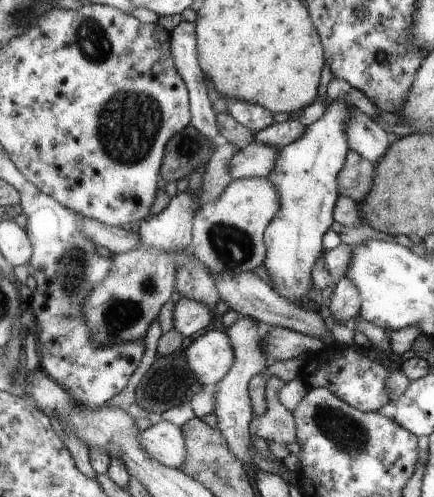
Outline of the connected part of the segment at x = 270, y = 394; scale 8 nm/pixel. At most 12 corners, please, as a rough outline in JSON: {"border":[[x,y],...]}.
{"border":[[272,376],[265,386],[267,411],[254,416],[255,439],[295,442],[293,414],[280,402],[286,383]]}

